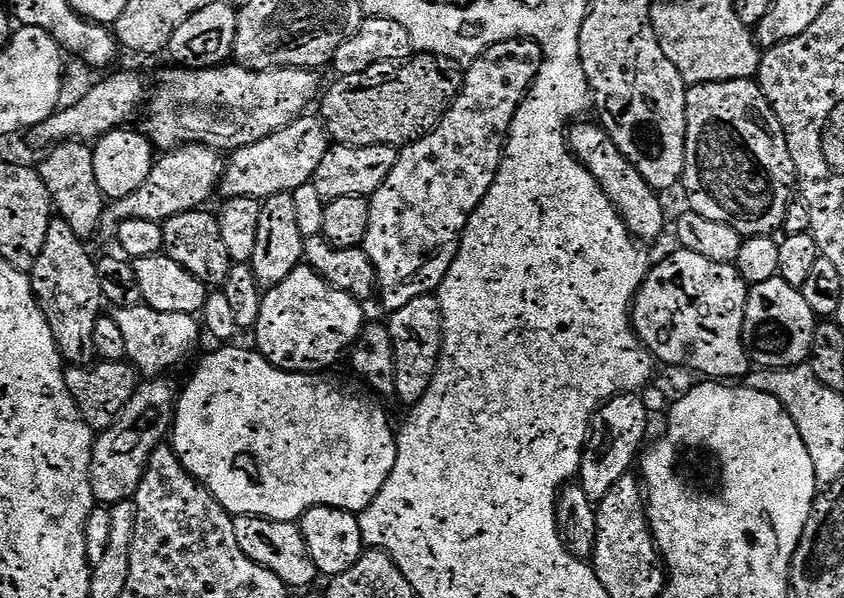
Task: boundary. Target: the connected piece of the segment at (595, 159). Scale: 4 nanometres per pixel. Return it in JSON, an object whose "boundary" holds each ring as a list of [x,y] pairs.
{"boundary":[[[584,122],[573,123],[566,133],[572,156],[583,165],[585,171],[596,180],[597,187],[608,196],[609,203],[623,221],[629,237],[637,241],[658,239],[664,232],[664,208],[660,205],[661,197],[656,189],[644,181],[642,174],[638,174],[635,166],[620,153],[618,146],[614,146],[614,142],[599,123],[580,123]]]}

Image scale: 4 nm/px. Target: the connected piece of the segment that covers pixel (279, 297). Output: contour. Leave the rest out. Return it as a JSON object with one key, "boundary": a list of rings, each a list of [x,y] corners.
{"boundary":[[[296,267],[284,281],[271,285],[263,293],[260,316],[254,327],[255,351],[283,372],[324,370],[320,368],[338,363],[340,355],[359,341],[366,326],[360,308],[363,308],[361,301],[331,287],[313,268]]]}

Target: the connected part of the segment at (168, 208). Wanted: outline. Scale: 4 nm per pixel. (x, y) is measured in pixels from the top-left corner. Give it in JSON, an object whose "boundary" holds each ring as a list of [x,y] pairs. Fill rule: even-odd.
{"boundary":[[[185,144],[165,151],[161,156],[164,157],[153,163],[146,182],[142,182],[134,194],[105,207],[103,219],[107,223],[116,226],[123,220],[148,220],[152,224],[160,224],[178,214],[194,212],[207,205],[204,203],[215,194],[216,183],[224,172],[220,165],[221,157],[207,144]]]}

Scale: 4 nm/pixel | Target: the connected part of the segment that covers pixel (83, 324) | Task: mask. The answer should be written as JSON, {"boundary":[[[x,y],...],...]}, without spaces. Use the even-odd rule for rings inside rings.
{"boundary":[[[53,218],[46,230],[42,254],[38,254],[30,273],[38,306],[60,347],[61,357],[68,362],[79,361],[76,359],[91,346],[91,336],[96,332],[96,315],[102,305],[97,261],[88,257],[84,246],[85,241],[77,237],[64,220]]]}

